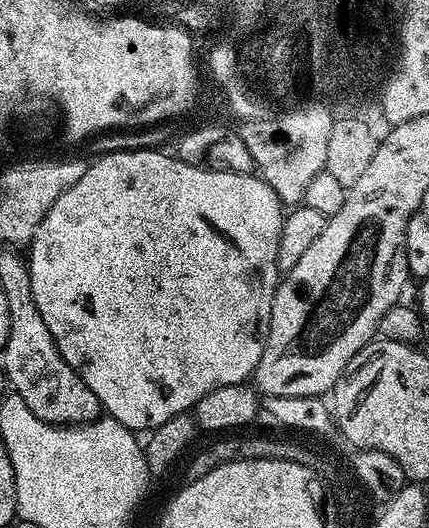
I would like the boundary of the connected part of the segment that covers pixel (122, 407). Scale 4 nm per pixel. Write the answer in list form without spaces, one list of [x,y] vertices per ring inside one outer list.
[[[147,148],[140,152],[111,152],[96,164],[88,163],[85,174],[81,174],[77,183],[69,186],[69,190],[53,202],[49,214],[45,214],[35,236],[29,241],[33,302],[37,302],[37,310],[41,310],[45,326],[49,326],[49,334],[53,334],[53,342],[61,358],[73,366],[81,382],[97,394],[102,411],[110,419],[121,422],[136,434],[143,434],[168,422],[174,415],[190,413],[205,394],[221,386],[242,384],[254,373],[267,345],[273,298],[281,279],[277,242],[281,238],[284,215],[285,208],[278,194],[258,175],[201,170],[181,162],[178,155],[166,156],[163,152],[150,152]]]

